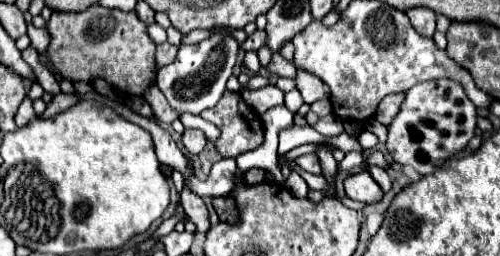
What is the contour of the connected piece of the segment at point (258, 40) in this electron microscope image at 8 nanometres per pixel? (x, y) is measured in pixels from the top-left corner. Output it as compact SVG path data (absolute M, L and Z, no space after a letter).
M255 30L251 36L247 36L247 40L243 44L239 44L239 48L245 52L259 50L261 46L265 46L265 32L263 30Z

